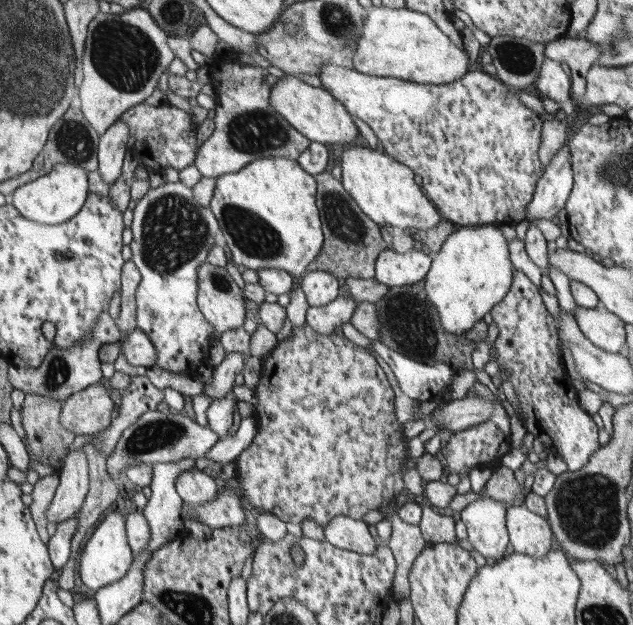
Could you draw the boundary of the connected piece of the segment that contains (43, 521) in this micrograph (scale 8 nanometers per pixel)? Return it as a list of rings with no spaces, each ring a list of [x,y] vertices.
[[[58,474],[40,477],[38,483],[33,486],[33,491],[30,495],[33,498],[29,505],[30,514],[36,524],[38,535],[40,535],[40,539],[45,544],[48,544],[50,540],[47,532],[48,519],[45,510],[47,510],[54,498],[57,486],[59,485],[59,479]]]

